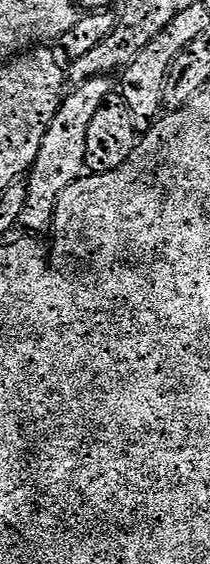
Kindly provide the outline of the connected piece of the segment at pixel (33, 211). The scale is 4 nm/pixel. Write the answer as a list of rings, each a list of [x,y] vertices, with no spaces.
[[[109,77],[93,78],[75,85],[74,91],[71,89],[63,97],[62,105],[48,126],[48,132],[44,134],[44,144],[40,144],[40,152],[28,175],[28,200],[20,223],[23,231],[26,229],[34,234],[42,234],[46,230],[47,233],[54,225],[54,213],[60,196],[64,196],[68,187],[87,173],[88,126],[92,124],[92,116],[96,116],[107,98],[111,97],[110,82]]]

